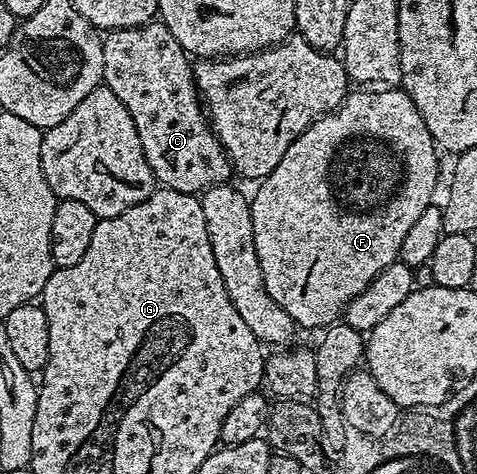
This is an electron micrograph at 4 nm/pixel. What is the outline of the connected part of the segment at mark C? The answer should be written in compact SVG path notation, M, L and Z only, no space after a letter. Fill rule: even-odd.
M151 21L143 27L107 31L102 48L102 83L128 109L155 180L161 186L189 195L198 195L216 183L227 182L232 175L230 158L214 136L214 128L198 98L191 56L170 30L160 21Z

